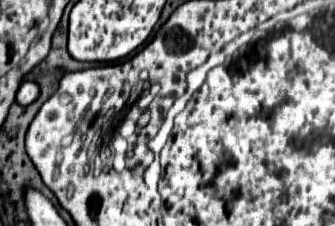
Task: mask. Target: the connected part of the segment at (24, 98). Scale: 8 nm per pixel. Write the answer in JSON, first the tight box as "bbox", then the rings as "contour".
{"bbox":[17,81,39,105],"contour":[[[23,81],[21,83],[21,87],[19,87],[19,91],[17,91],[17,103],[19,105],[29,105],[29,103],[33,103],[37,97],[39,97],[39,93],[37,93],[37,83],[33,83],[33,81]]]}

